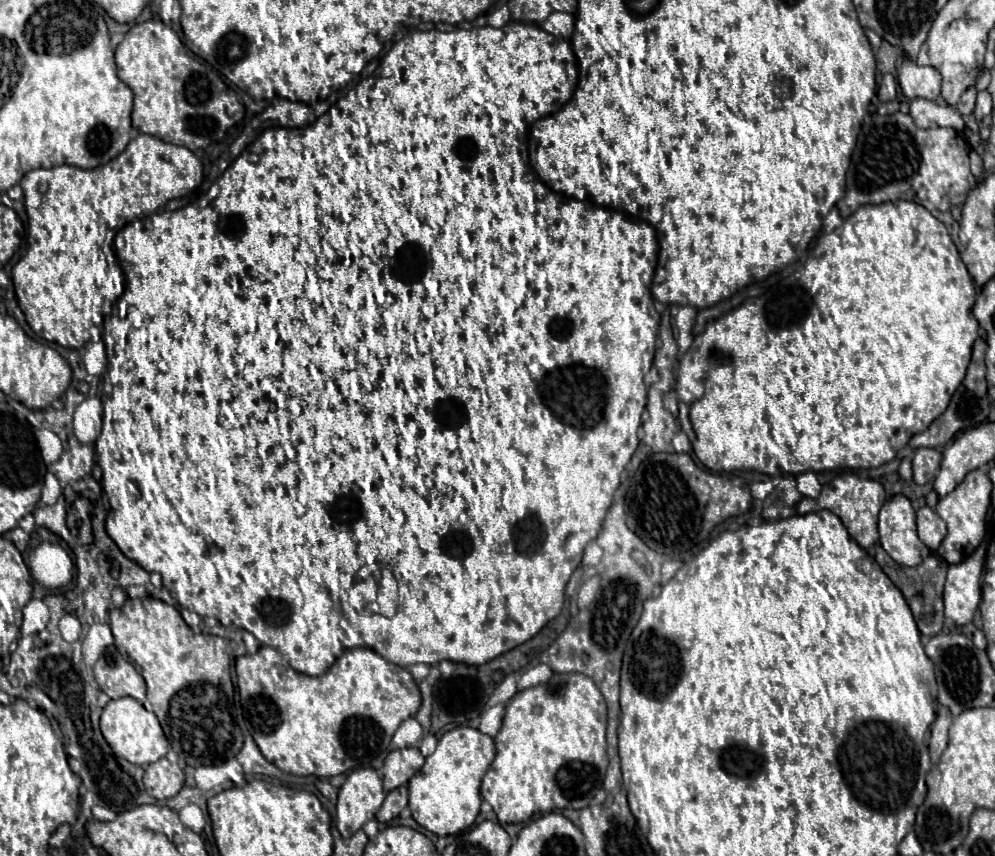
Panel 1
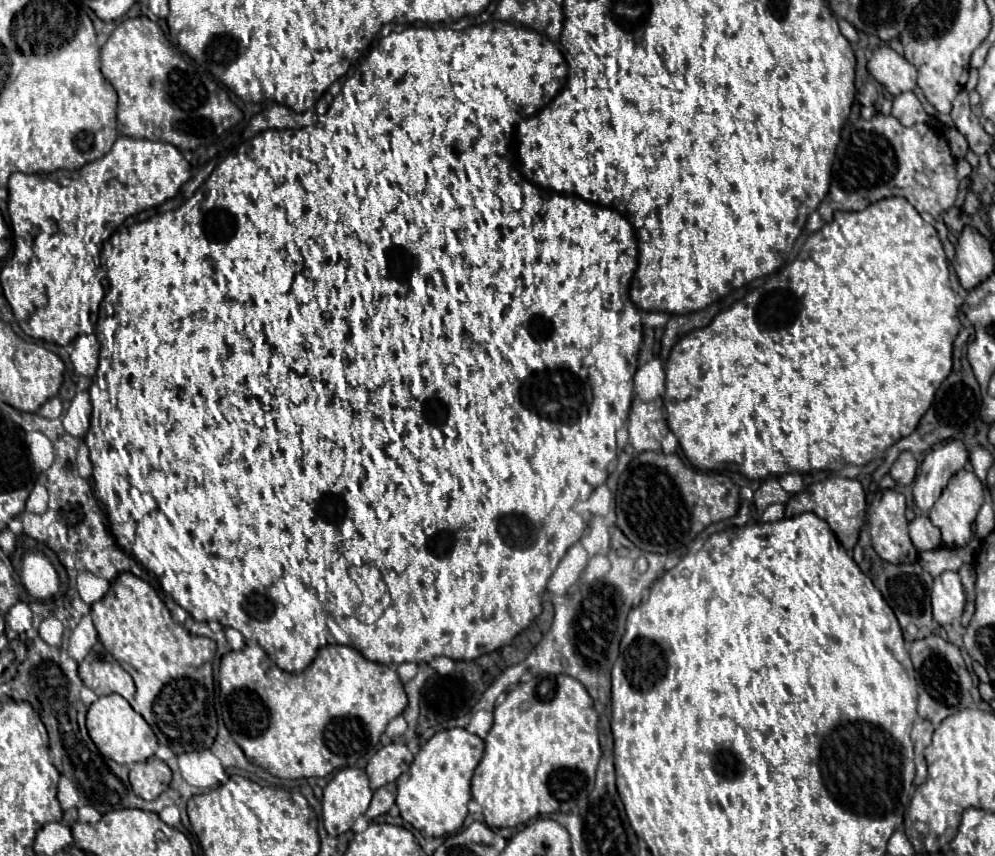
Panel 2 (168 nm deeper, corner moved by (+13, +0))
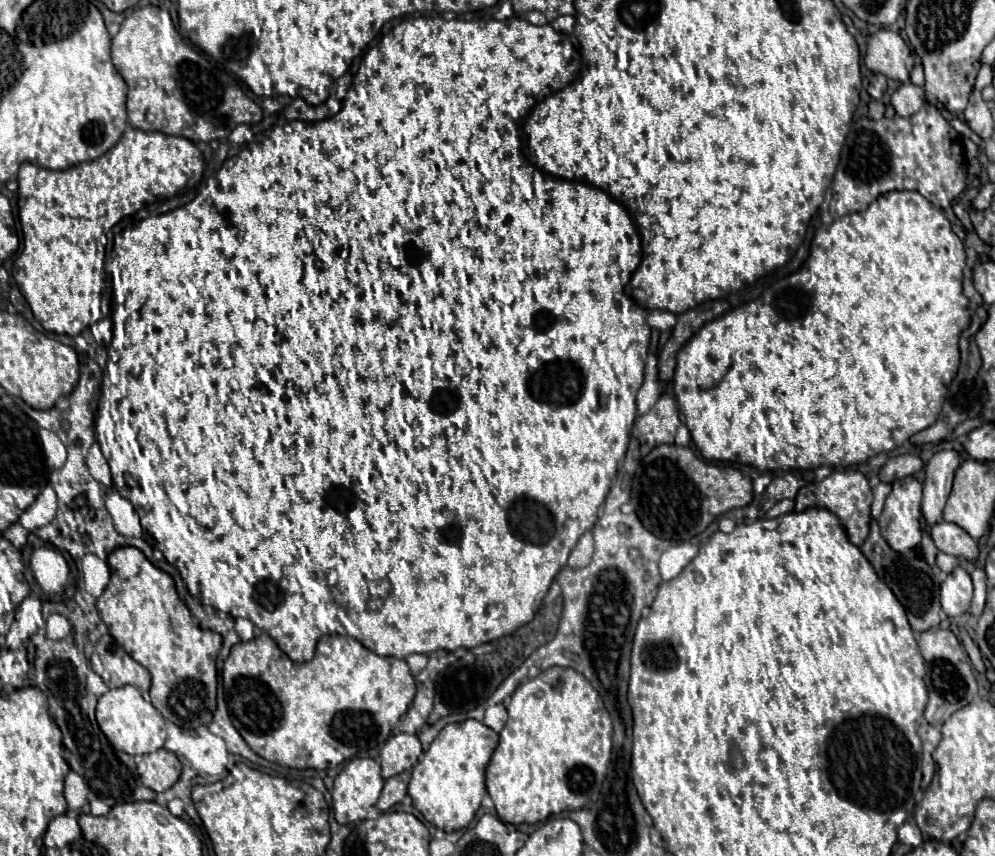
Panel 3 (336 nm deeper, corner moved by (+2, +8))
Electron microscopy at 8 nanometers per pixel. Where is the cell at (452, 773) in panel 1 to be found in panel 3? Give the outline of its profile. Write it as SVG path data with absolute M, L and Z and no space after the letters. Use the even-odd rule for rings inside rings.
M478 720L444 726L412 770L408 794L414 808L420 810L430 824L444 832L466 828L486 794L484 772L496 746L498 734Z

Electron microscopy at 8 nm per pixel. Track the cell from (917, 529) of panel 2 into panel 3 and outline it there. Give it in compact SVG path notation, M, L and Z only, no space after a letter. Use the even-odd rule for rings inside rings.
M940 522L936 526L932 526L932 540L936 544L938 550L968 560L968 562L976 562L978 560L978 544L976 540L962 530L960 526L952 524L952 522Z

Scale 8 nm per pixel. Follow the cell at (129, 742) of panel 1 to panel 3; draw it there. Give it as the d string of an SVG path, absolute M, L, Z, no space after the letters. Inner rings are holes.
M134 686L112 688L104 696L100 696L96 706L96 720L100 730L106 734L110 744L116 751L126 754L150 754L164 746L166 730L164 730L164 716L142 698L142 692Z

